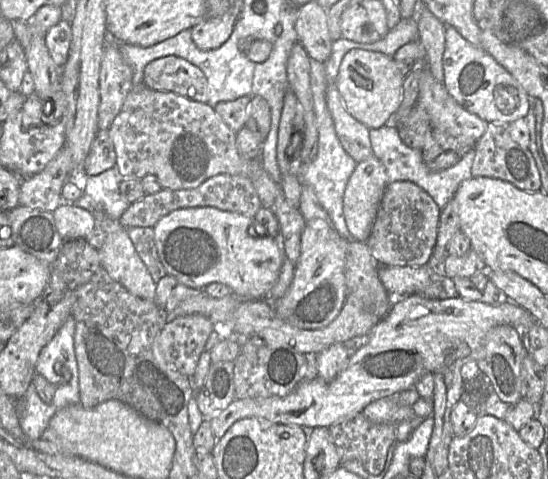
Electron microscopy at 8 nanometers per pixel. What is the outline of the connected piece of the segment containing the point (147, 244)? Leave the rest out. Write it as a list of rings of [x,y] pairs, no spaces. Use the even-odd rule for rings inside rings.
[[[130,227],[126,228],[127,234],[134,246],[134,249],[153,281],[157,283],[167,273],[159,259],[152,227]]]

